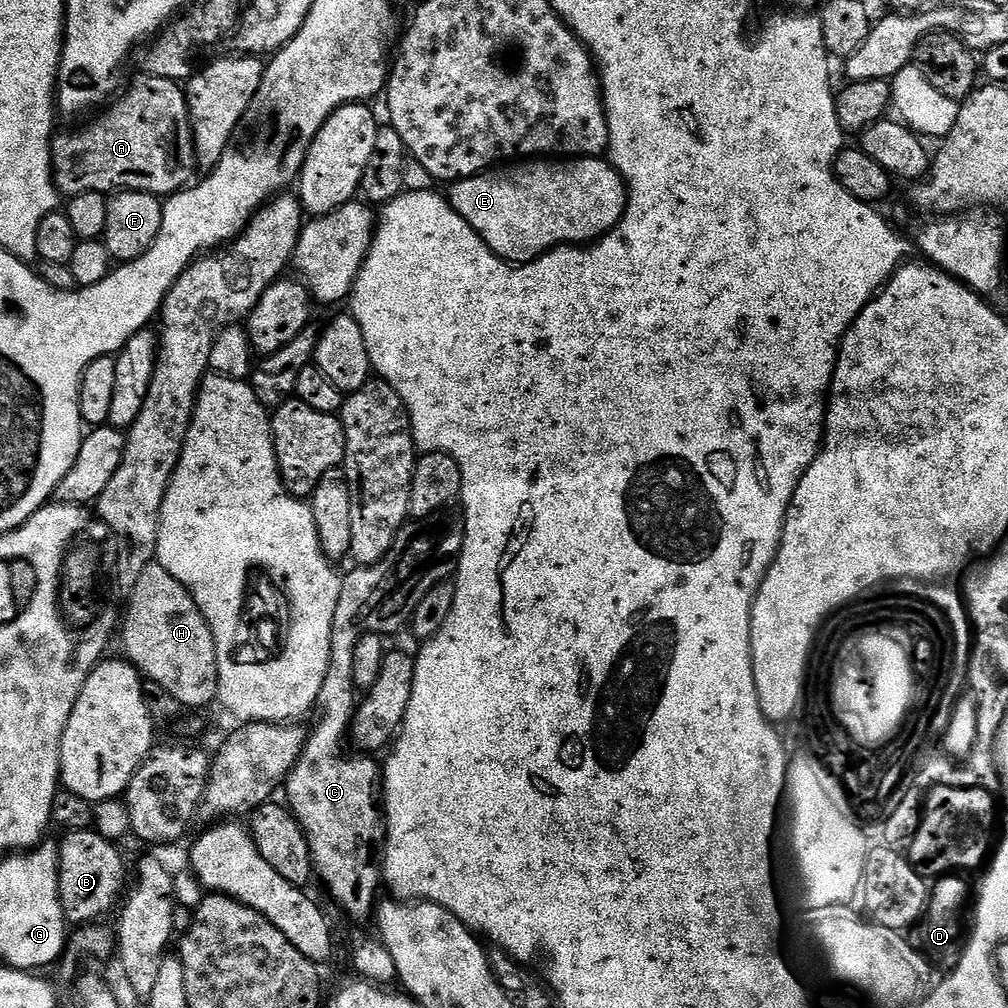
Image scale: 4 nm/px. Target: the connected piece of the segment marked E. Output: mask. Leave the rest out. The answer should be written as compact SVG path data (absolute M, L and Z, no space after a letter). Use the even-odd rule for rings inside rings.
M586 156L583 158L528 158L523 162L508 162L503 166L493 167L491 170L478 175L471 176L465 180L455 181L451 185L452 188L446 192L446 199L451 204L452 209L456 211L462 218L466 218L466 222L475 232L482 238L482 242L486 242L488 249L501 260L507 260L510 264L517 266L528 264L531 260L536 260L539 256L543 256L545 252L550 252L554 248L561 246L587 246L606 235L612 228L616 227L616 223L624 216L624 208L628 205L628 190L624 186L624 179L618 174L618 170L614 165L604 158L594 156Z

